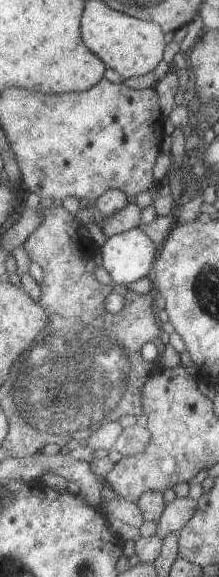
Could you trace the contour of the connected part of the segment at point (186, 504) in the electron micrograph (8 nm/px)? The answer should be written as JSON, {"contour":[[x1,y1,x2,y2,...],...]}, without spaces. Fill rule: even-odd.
{"contour":[[177,497,166,505,163,514,158,518,157,536,163,540,169,533,179,532,193,518,198,507,198,500,187,497]]}

